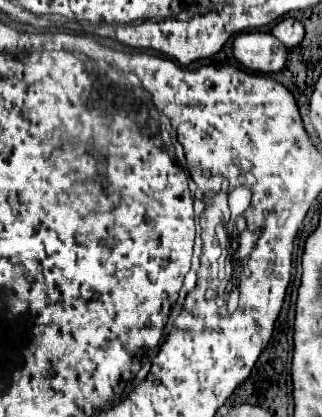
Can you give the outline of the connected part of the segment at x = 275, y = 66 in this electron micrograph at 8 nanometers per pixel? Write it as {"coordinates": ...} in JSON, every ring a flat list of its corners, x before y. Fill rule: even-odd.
{"coordinates":[[243,32,233,42,233,56,251,72,273,74,285,66,287,48,267,32]]}

